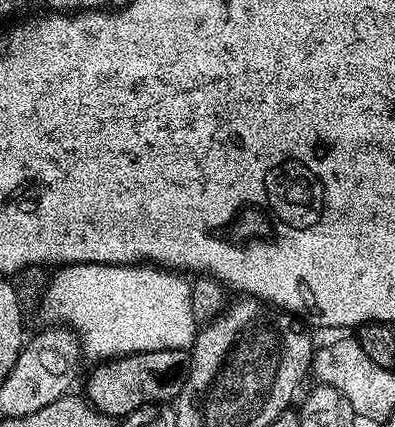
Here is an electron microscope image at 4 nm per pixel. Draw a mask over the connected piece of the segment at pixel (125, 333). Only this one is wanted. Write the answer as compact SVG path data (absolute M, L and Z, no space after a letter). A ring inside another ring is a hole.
M68 264L60 267L58 272L47 284L43 312L59 323L56 325L66 326L77 334L82 355L86 359L88 356L91 362L106 362L120 356L131 356L134 352L187 350L194 345L197 323L190 301L191 284L178 271L130 264Z

